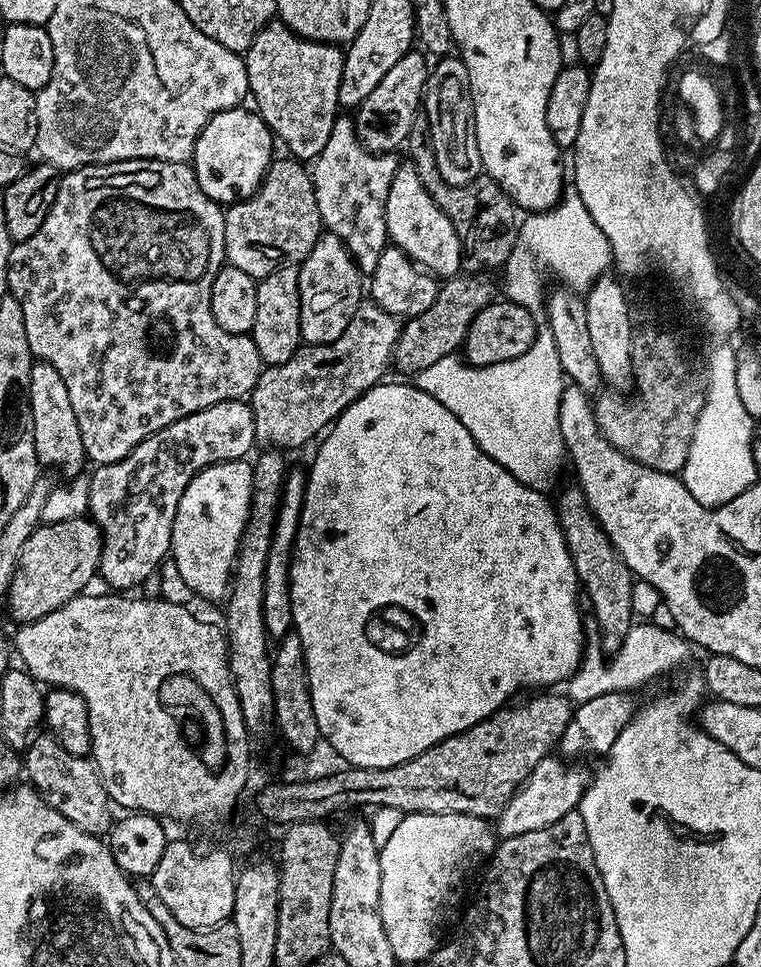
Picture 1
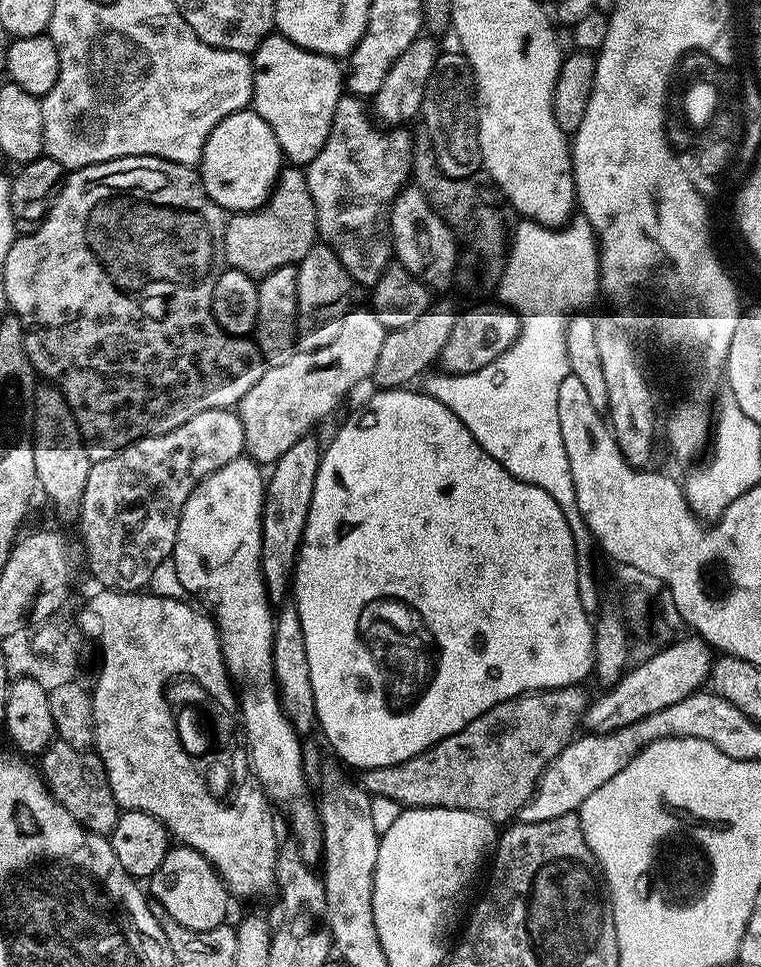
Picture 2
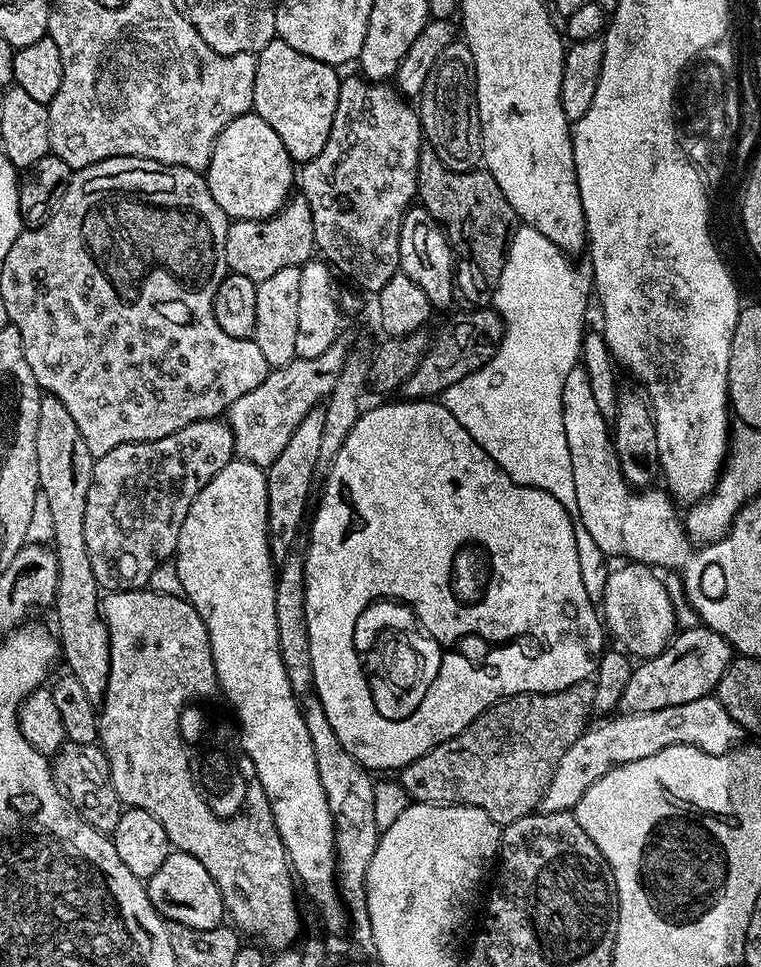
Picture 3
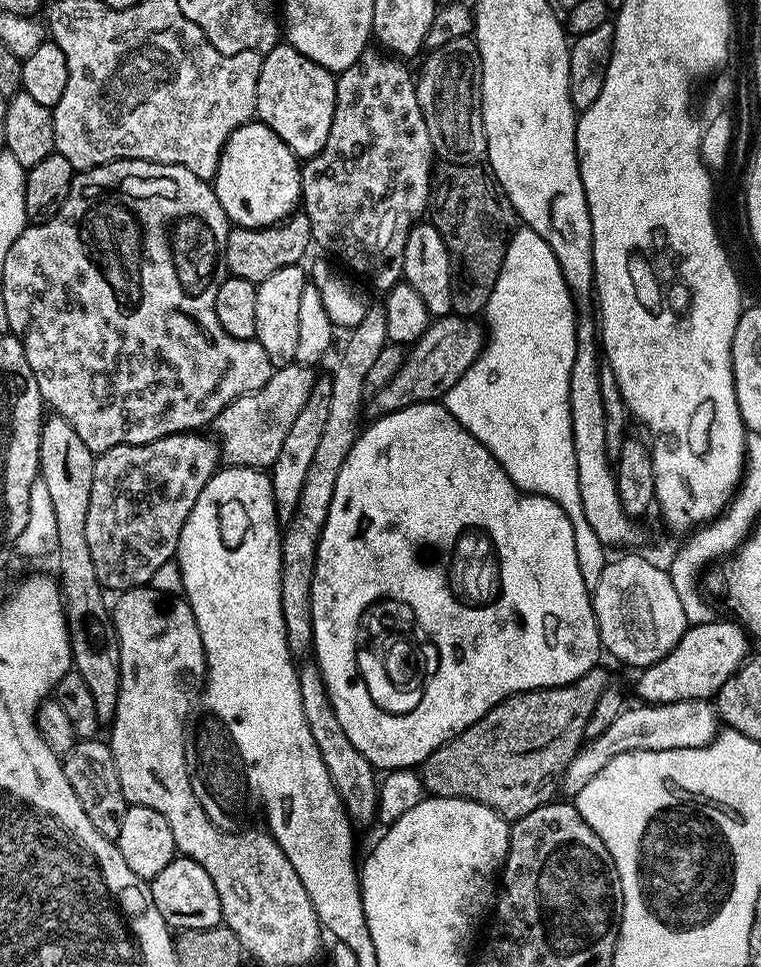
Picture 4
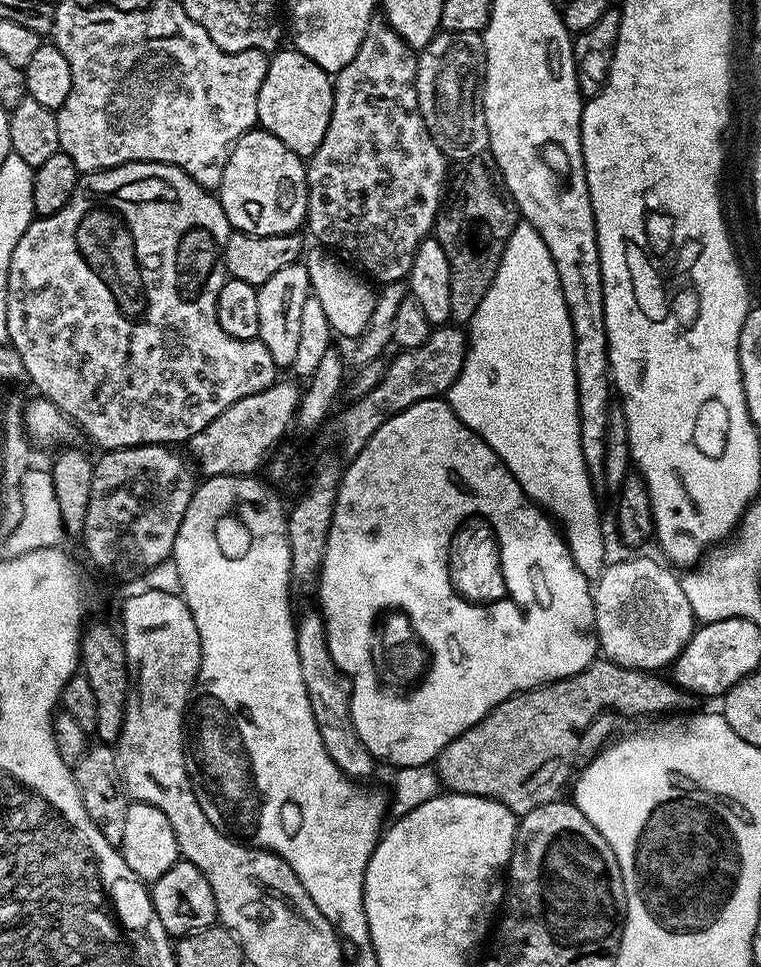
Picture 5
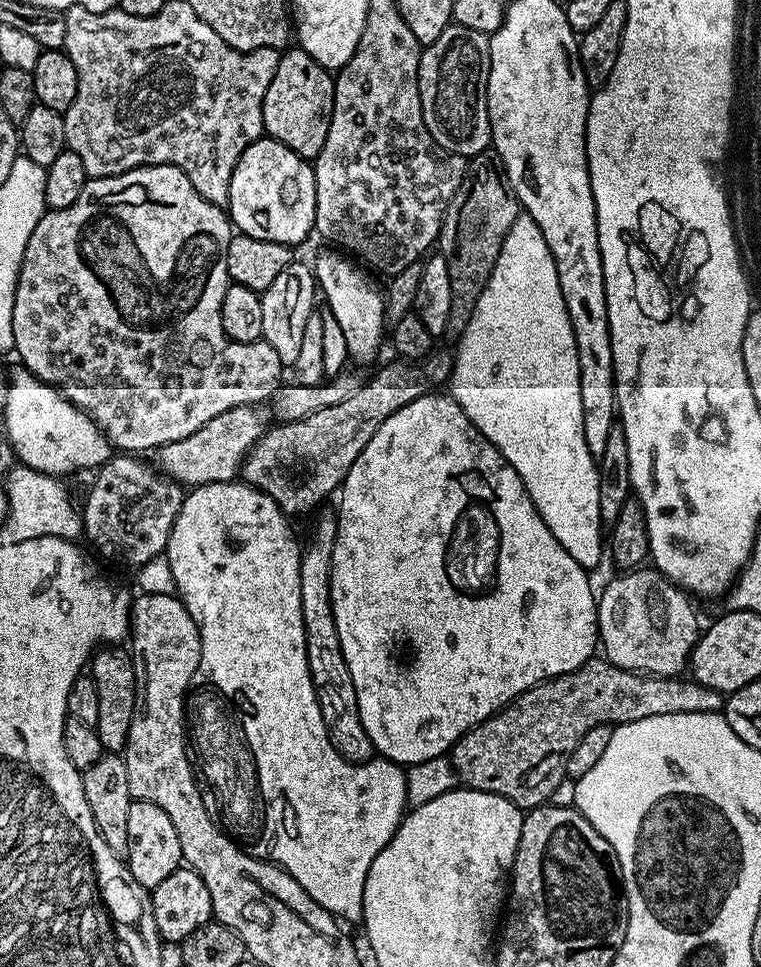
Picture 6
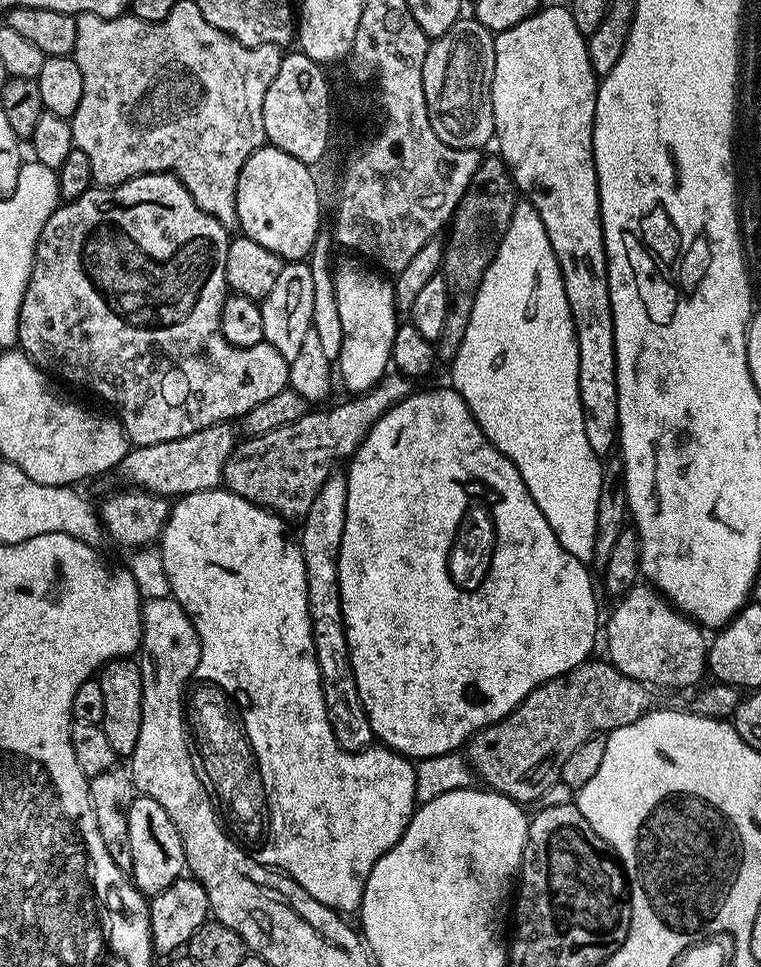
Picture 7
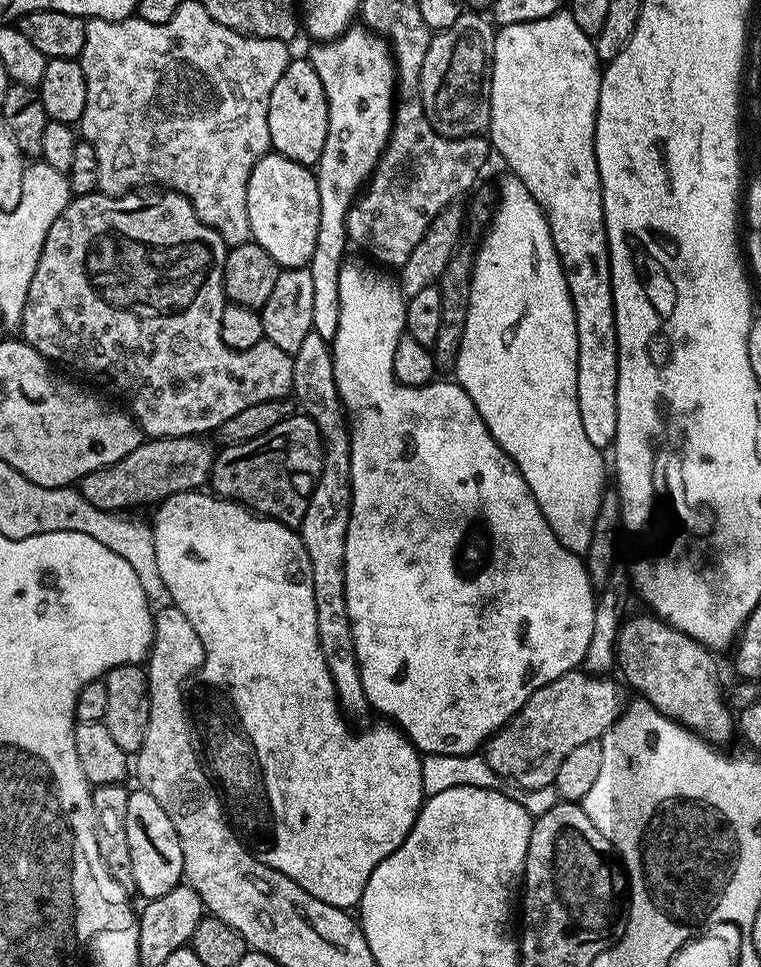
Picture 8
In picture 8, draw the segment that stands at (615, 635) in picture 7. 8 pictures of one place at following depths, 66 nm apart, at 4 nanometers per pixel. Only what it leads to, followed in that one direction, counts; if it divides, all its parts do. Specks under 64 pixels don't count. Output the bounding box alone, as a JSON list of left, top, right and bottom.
[616,614,734,746]

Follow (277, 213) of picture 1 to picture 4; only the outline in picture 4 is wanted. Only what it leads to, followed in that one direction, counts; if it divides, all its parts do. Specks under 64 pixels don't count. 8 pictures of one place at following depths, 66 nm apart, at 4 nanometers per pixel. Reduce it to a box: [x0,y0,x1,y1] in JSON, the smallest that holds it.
[224,210,313,285]

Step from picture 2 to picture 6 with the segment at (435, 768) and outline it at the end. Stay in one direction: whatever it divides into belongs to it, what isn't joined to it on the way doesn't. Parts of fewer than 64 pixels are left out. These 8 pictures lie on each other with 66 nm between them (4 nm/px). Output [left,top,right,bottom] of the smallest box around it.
[450,658,725,810]

